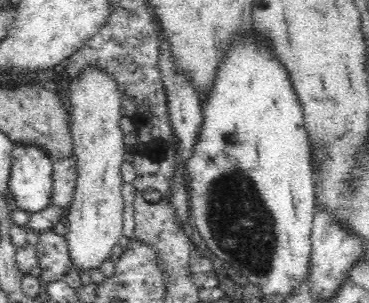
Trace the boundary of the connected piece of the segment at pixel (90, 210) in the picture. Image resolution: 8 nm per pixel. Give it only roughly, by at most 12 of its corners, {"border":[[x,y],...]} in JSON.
{"border":[[96,66],[67,81],[77,272],[123,230],[123,97]]}

